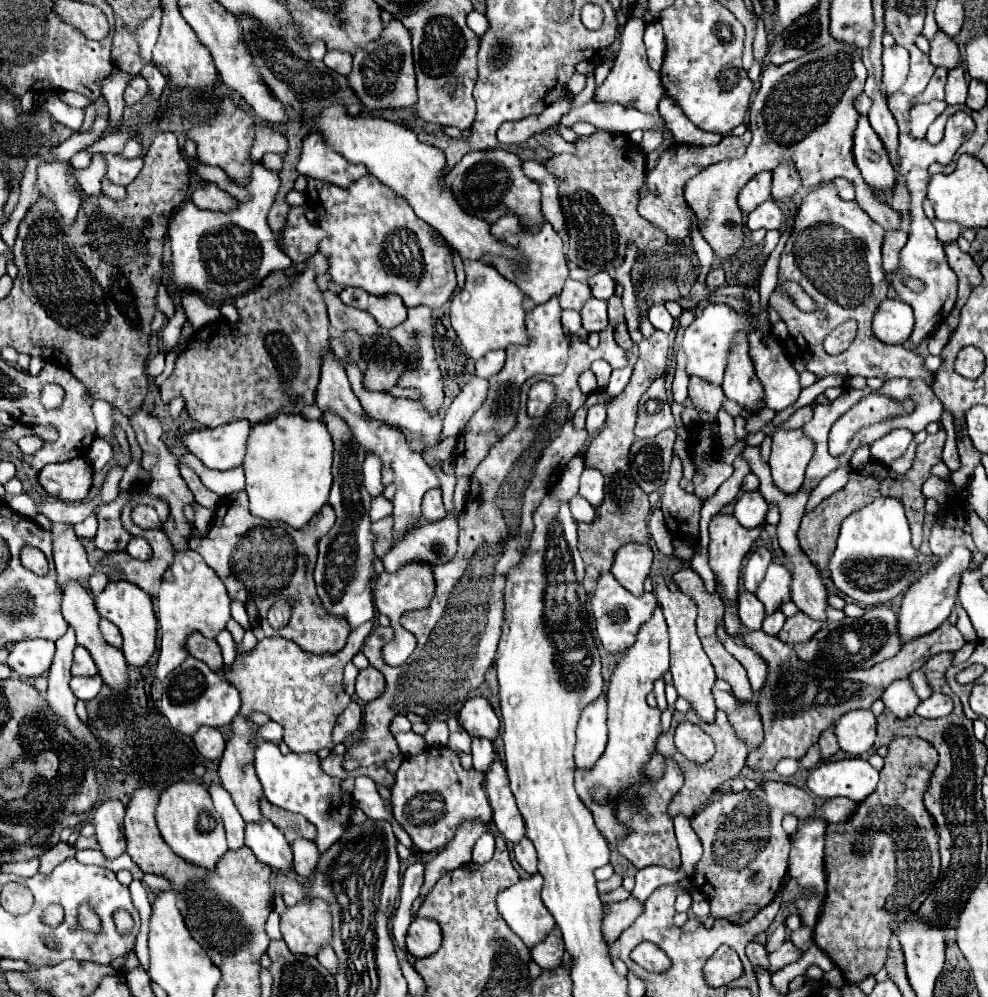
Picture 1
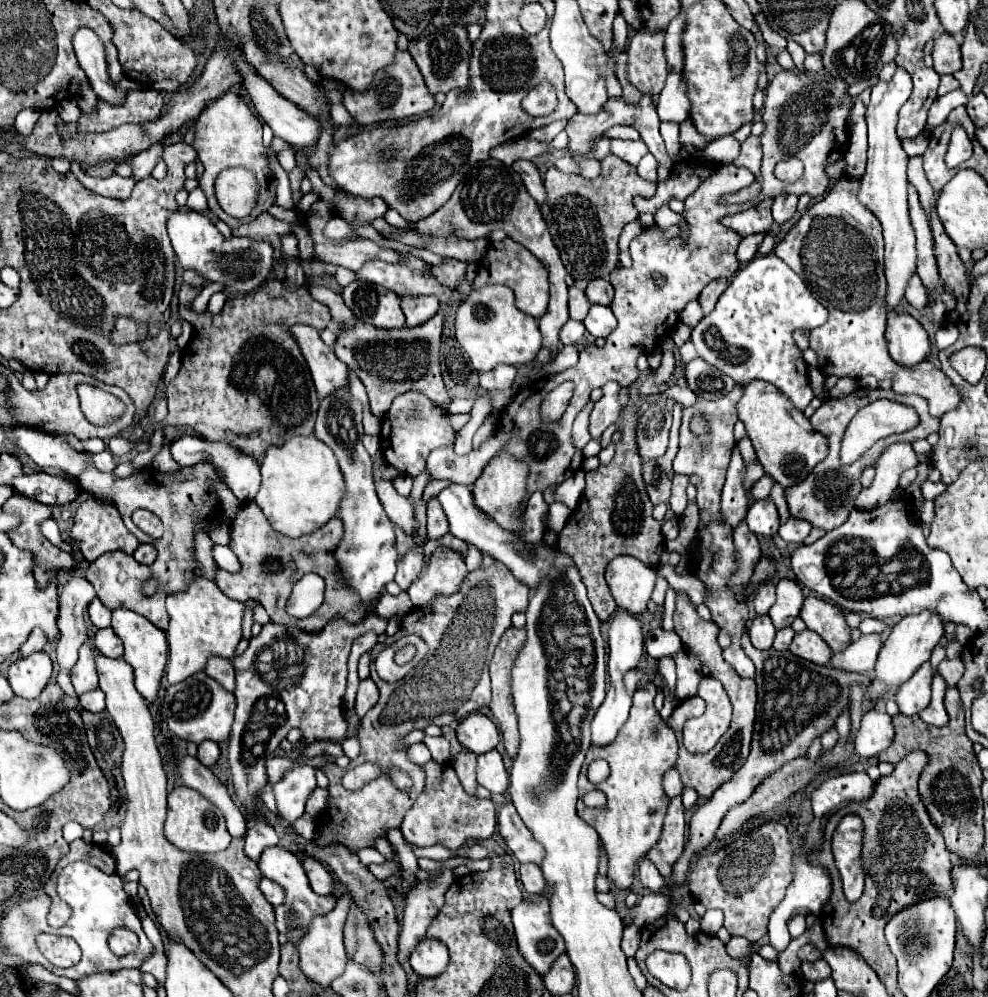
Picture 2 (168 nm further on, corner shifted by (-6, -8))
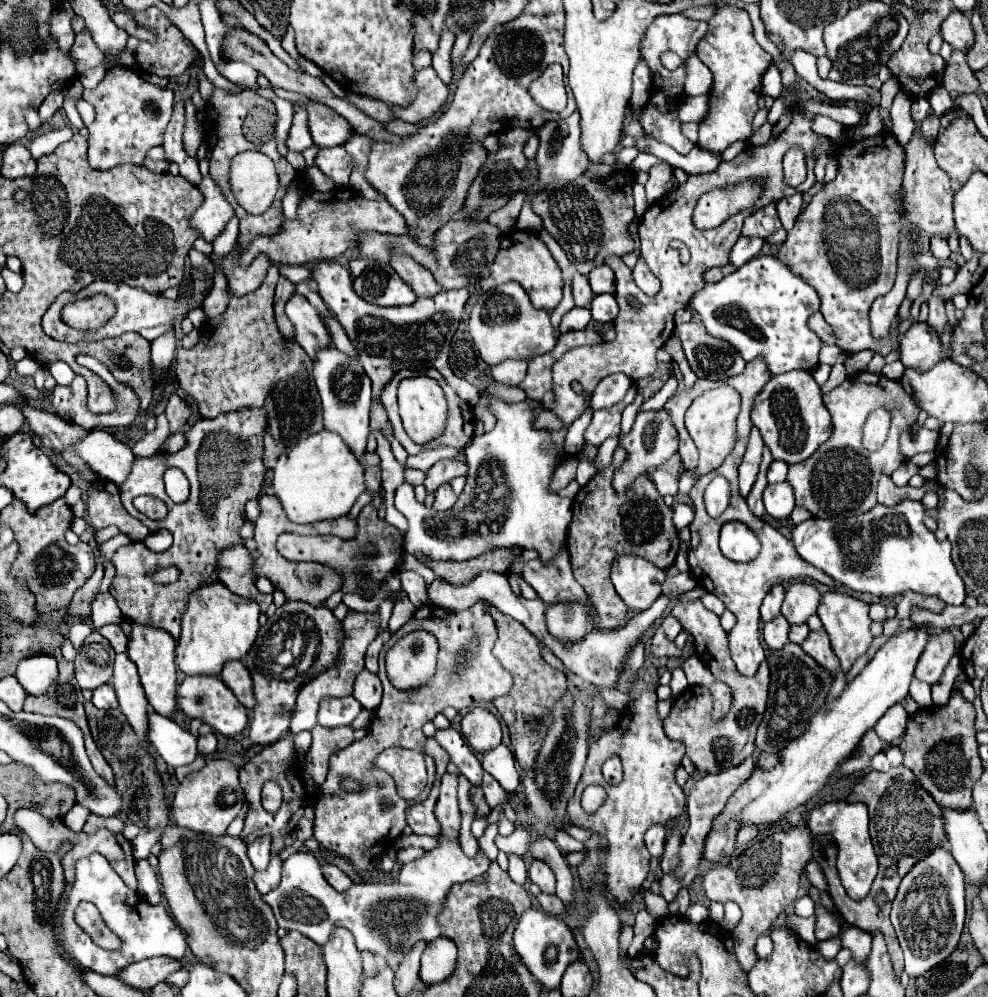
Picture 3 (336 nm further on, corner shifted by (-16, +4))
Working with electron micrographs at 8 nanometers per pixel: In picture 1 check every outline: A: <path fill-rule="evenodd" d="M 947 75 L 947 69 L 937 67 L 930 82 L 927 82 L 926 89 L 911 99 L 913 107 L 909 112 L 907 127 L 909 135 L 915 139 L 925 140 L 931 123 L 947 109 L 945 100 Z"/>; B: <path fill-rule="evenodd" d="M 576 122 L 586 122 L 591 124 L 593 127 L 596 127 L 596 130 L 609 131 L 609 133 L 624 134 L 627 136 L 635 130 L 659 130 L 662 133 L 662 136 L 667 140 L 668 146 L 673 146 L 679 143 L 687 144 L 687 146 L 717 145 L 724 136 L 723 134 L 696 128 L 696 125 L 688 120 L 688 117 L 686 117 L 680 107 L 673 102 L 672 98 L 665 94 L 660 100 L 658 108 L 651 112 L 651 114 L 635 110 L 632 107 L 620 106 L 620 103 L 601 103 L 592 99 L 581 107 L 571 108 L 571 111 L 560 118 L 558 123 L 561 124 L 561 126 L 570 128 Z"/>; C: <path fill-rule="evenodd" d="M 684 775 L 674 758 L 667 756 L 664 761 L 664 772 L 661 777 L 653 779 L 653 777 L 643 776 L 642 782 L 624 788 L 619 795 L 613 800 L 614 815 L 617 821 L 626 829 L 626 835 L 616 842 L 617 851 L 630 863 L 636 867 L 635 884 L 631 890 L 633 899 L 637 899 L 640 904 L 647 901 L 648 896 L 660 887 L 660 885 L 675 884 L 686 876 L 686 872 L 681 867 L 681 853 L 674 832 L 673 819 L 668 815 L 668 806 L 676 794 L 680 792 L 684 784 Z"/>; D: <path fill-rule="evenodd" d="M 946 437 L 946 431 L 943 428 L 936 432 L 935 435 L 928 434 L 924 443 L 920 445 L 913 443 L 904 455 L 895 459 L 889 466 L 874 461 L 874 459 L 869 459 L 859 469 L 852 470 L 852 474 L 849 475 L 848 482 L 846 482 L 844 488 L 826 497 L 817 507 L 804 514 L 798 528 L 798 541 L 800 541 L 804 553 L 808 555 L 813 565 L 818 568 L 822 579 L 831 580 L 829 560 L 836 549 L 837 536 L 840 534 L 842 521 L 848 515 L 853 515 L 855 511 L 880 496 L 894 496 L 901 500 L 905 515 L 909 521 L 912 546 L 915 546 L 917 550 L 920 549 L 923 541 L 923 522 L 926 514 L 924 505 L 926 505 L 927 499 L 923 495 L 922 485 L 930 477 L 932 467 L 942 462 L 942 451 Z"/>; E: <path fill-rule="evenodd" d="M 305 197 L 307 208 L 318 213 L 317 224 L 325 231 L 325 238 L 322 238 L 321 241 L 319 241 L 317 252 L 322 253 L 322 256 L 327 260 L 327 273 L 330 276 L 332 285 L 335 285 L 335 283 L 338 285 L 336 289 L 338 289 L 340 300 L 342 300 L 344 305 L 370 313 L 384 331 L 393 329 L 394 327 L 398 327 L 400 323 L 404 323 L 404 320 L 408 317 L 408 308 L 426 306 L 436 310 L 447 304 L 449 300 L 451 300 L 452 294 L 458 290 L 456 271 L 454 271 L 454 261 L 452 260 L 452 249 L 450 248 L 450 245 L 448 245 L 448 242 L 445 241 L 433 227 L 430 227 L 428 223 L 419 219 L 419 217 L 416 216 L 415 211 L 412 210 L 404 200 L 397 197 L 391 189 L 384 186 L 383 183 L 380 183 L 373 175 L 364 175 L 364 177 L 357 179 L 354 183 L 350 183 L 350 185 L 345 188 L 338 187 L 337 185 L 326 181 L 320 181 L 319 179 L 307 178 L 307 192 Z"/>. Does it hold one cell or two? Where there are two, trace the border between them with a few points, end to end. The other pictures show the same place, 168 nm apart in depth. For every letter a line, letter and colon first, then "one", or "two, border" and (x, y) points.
A: two, border (944, 100), (936, 99), (913, 106)
B: two, border (658, 107), (667, 128), (677, 143)
C: two, border (680, 867), (667, 868), (665, 866), (651, 865), (639, 870)
D: two, border (917, 445), (911, 466), (905, 472), (895, 472), (889, 465)
E: two, border (338, 289), (355, 286), (363, 288), (372, 294), (395, 293), (407, 308)

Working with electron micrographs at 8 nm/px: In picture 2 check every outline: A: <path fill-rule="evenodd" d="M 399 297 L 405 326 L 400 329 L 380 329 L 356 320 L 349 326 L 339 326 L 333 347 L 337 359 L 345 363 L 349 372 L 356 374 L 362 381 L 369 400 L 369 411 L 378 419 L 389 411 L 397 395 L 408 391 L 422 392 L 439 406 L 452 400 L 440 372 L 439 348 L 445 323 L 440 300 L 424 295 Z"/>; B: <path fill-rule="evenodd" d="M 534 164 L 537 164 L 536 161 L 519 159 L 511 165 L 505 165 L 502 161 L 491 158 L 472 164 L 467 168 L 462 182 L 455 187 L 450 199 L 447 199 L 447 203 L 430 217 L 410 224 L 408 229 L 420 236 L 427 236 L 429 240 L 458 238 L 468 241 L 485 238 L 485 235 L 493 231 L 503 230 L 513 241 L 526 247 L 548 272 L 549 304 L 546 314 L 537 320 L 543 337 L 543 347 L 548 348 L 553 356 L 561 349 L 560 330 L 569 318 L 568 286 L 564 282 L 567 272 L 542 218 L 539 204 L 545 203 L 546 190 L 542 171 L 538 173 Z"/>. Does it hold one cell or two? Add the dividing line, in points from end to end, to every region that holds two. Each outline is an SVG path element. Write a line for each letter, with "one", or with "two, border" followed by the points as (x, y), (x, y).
A: two, border (439, 310), (416, 326), (405, 326)
B: two, border (511, 165), (521, 178), (525, 190), (539, 203)

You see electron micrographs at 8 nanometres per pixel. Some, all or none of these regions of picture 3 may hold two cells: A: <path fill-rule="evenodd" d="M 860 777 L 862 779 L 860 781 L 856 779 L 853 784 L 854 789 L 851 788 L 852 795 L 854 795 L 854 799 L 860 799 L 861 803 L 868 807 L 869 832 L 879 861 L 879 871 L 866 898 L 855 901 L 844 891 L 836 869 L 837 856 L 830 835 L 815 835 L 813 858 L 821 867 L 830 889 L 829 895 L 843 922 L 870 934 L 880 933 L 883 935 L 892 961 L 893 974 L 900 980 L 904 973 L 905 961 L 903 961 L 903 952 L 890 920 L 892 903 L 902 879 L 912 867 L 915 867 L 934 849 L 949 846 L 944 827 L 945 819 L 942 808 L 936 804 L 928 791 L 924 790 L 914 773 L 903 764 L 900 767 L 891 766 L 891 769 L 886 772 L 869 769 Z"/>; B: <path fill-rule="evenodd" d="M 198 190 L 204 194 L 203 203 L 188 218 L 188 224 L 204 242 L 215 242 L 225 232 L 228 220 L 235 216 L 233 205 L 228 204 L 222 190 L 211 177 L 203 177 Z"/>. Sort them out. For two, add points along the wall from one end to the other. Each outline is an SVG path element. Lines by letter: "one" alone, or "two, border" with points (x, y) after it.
A: one
B: one

